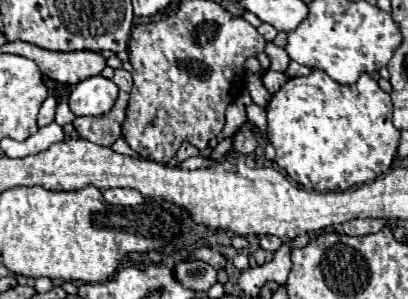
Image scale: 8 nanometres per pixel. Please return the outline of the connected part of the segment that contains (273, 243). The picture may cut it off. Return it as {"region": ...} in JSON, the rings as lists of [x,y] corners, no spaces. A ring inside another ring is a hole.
{"region":[[[263,235],[263,237],[259,237],[259,247],[265,249],[265,251],[277,251],[281,245],[283,245],[283,241],[277,239],[275,235]]]}

